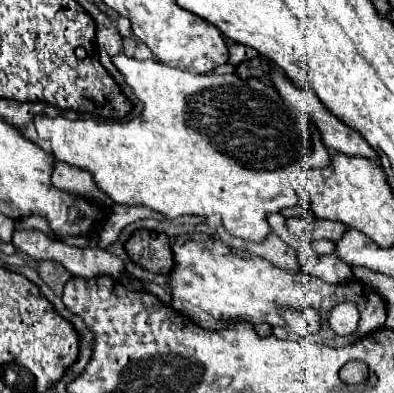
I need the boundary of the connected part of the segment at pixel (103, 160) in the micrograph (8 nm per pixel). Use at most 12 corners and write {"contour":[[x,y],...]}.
{"contour":[[126,55],[130,122],[34,117],[120,205],[260,243],[330,165],[276,89]]}

